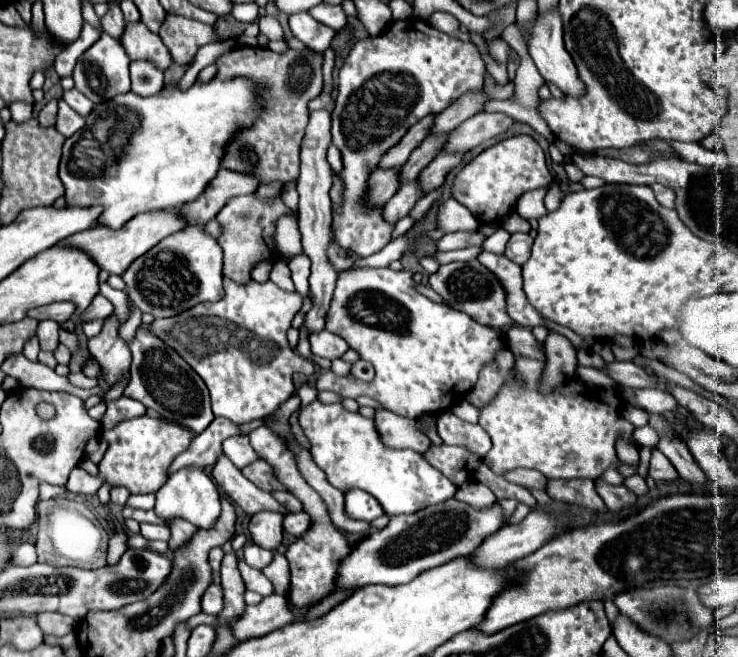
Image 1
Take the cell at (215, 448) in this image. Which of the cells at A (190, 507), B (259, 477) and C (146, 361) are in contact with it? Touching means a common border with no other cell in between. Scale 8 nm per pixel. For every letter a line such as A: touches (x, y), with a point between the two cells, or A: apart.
A: touches (187, 466)
B: apart
C: touches (206, 426)

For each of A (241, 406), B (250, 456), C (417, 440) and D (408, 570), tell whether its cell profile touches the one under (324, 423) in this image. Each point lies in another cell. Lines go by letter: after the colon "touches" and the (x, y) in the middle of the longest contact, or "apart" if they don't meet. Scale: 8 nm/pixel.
A: apart
B: apart
C: touches (391, 447)
D: touches (422, 509)

